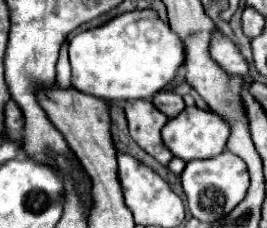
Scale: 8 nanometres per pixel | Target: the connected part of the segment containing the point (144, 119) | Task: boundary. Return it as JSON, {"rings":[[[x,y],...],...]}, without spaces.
{"rings":[[[150,100],[124,102],[124,110],[126,110],[126,118],[128,118],[130,136],[134,138],[134,142],[144,152],[148,152],[152,158],[156,158],[160,164],[166,166],[172,160],[172,154],[162,144],[160,130],[168,118],[160,110],[156,110],[150,104]]]}

